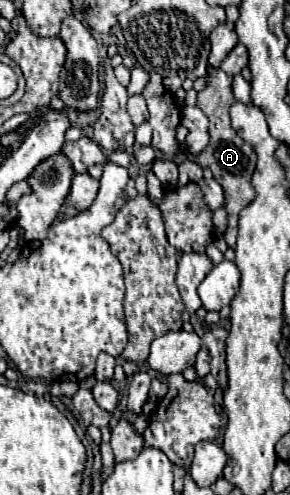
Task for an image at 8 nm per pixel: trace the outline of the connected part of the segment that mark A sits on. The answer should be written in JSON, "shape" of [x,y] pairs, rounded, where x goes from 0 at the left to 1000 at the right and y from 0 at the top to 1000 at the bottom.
{"shape":[[[717,133],[717,149],[710,149],[710,174],[683,186],[683,218],[717,234],[724,242],[724,291],[703,307],[690,307],[669,323],[697,335],[697,339],[724,339],[738,360],[766,372],[772,392],[779,392],[779,428],[786,428],[786,465],[772,473],[786,501],[814,501],[814,469],[821,469],[821,432],[834,420],[848,420],[883,388],[862,376],[862,360],[883,335],[883,311],[862,299],[862,291],[848,291],[800,259],[793,251],[793,214],[814,206],[807,190],[800,190],[800,154],[786,154],[779,145],[766,145],[759,137],[731,137]]]}

